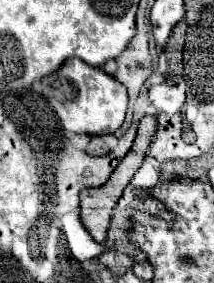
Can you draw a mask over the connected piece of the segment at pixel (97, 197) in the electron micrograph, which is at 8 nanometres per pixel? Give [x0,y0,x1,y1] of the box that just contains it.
[79,115,157,243]

